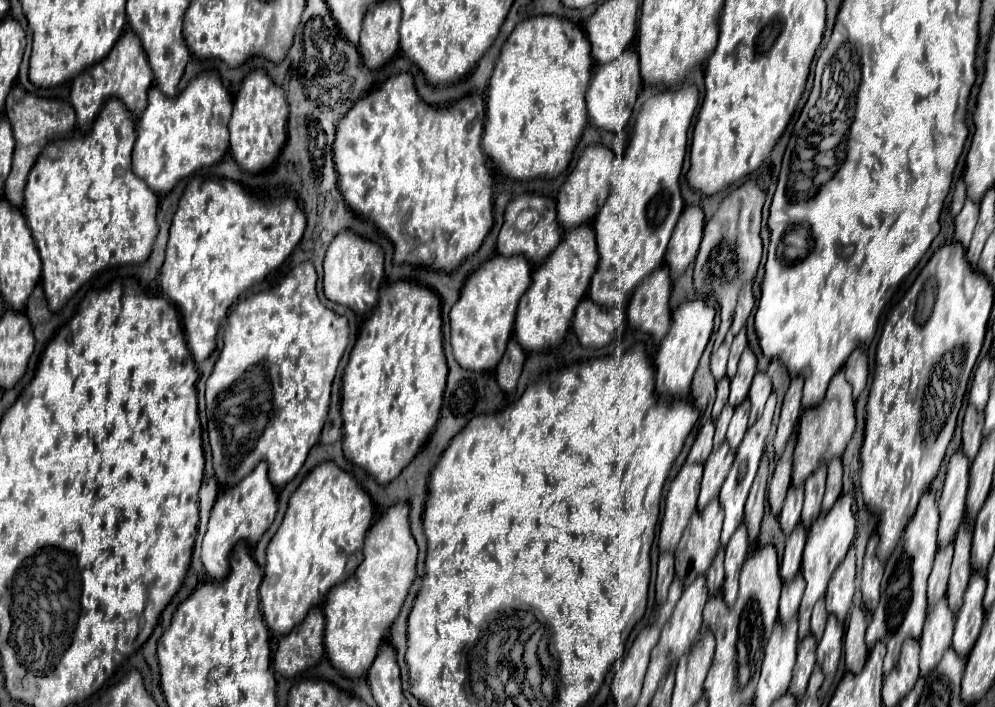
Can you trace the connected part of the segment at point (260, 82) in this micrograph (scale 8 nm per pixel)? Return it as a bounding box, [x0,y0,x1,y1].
[228,70,288,172]

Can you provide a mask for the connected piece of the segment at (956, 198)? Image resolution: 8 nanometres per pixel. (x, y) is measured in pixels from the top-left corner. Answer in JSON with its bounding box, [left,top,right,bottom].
[950,178,966,216]

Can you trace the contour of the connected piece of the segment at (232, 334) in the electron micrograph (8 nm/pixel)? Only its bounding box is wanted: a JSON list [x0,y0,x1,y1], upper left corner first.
[206,262,348,488]

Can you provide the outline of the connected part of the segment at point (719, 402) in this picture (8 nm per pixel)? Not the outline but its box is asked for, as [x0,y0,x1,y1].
[712,378,730,420]

